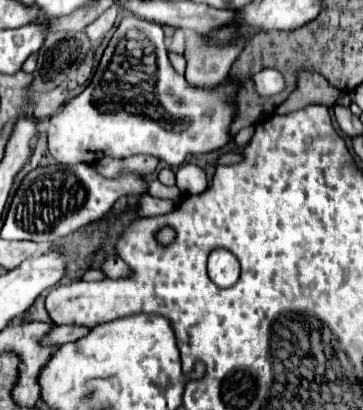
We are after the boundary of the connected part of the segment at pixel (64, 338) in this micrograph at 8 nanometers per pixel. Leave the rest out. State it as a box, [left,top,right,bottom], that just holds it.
[44,325,88,343]

